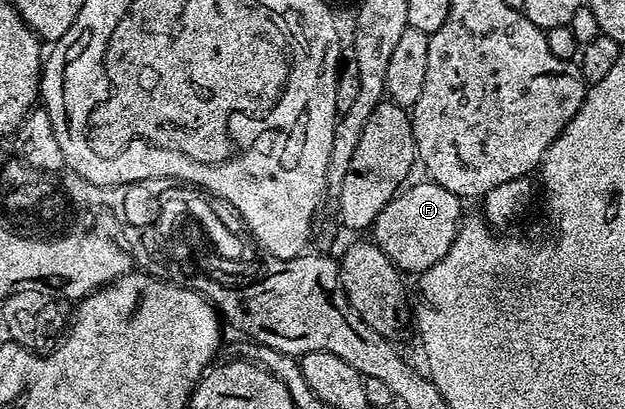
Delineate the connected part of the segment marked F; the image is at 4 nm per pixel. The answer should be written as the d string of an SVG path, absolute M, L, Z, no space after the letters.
M423 181L414 186L409 185L391 199L370 227L375 244L401 271L408 274L424 274L455 247L462 214L461 197L434 181Z

